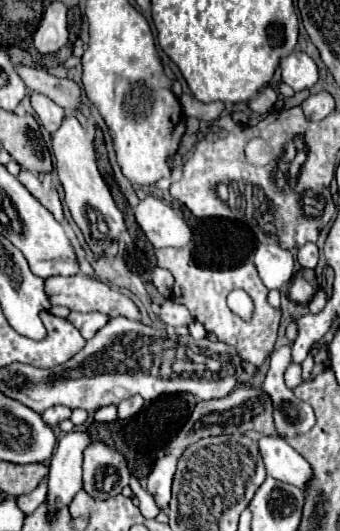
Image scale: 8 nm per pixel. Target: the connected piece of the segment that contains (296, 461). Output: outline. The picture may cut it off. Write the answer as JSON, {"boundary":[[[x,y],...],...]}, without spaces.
{"boundary":[[[261,437],[259,449],[267,467],[267,475],[283,483],[291,483],[299,489],[309,485],[313,479],[313,469],[309,463],[281,437]]]}

